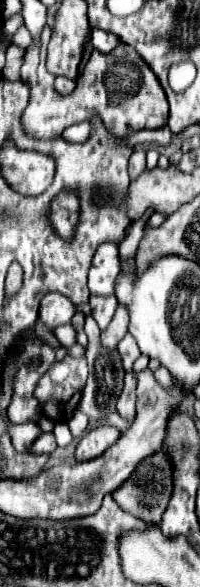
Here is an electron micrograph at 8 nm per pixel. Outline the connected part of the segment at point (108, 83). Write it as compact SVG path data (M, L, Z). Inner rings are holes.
M119 44L111 54L102 54L94 49L81 78L77 80L75 92L69 96L53 92L49 100L51 102L45 104L43 100L39 102L39 86L31 88L29 104L23 114L23 130L29 138L57 138L67 126L89 120L91 112L97 112L115 134L133 134L141 128L163 128L169 118L169 104L159 80L153 76L153 70L145 64L145 60L137 56L135 48L129 48L127 44Z

